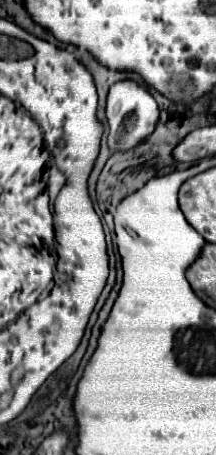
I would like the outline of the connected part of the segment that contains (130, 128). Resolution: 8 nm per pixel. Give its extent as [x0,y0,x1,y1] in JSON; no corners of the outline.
[105,80,159,152]

